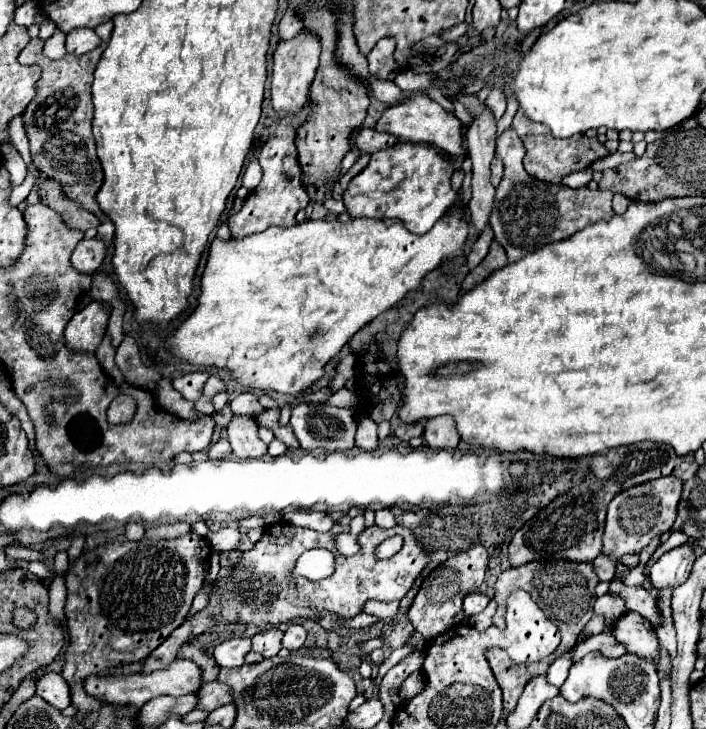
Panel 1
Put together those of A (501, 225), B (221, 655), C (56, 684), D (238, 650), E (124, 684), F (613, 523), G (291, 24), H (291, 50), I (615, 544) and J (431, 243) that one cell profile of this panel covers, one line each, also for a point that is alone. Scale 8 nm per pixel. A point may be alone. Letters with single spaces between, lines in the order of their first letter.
A
B D
C
E
F I
G
H
J

